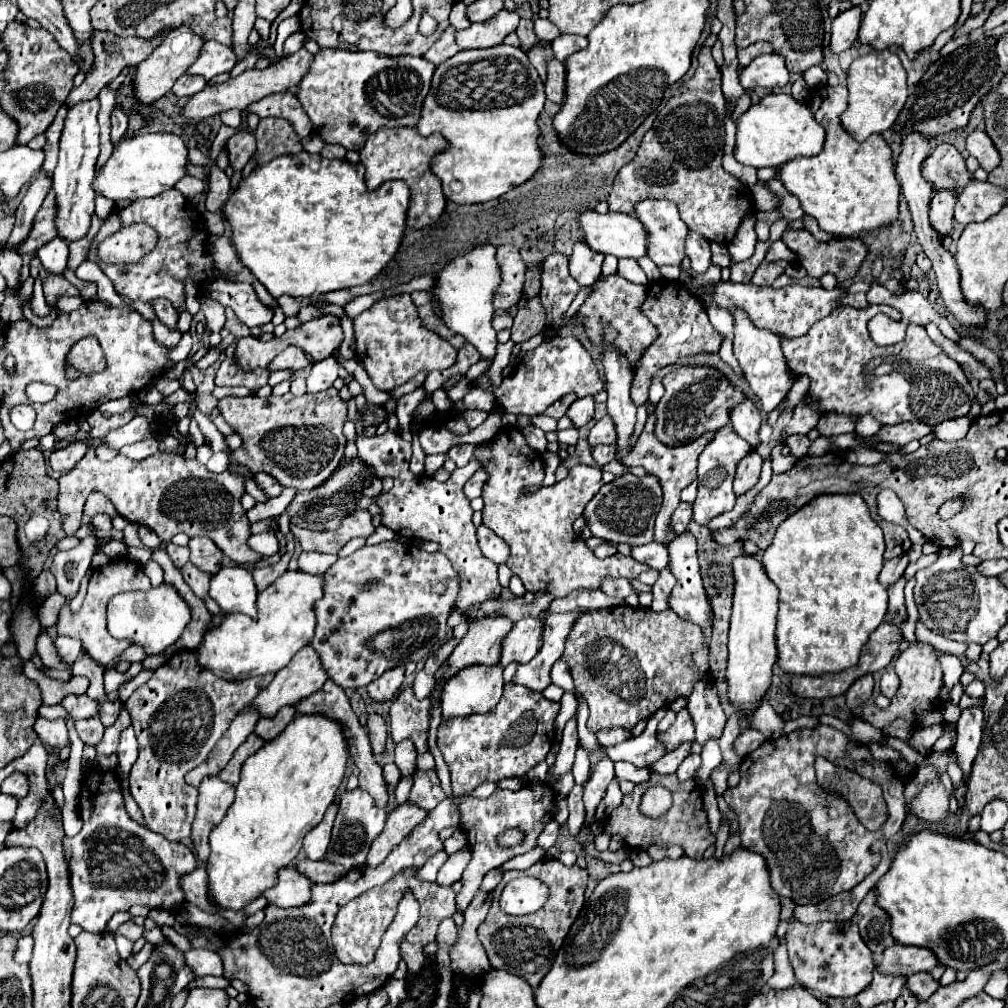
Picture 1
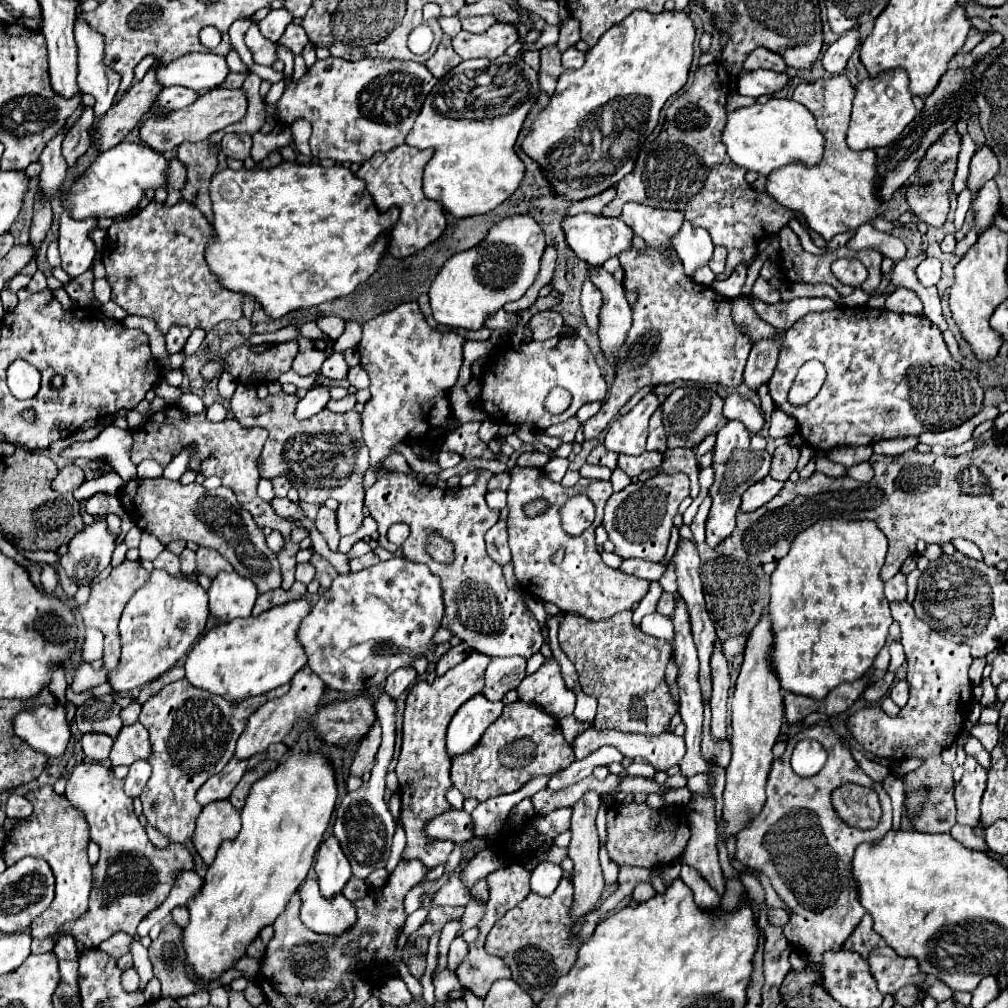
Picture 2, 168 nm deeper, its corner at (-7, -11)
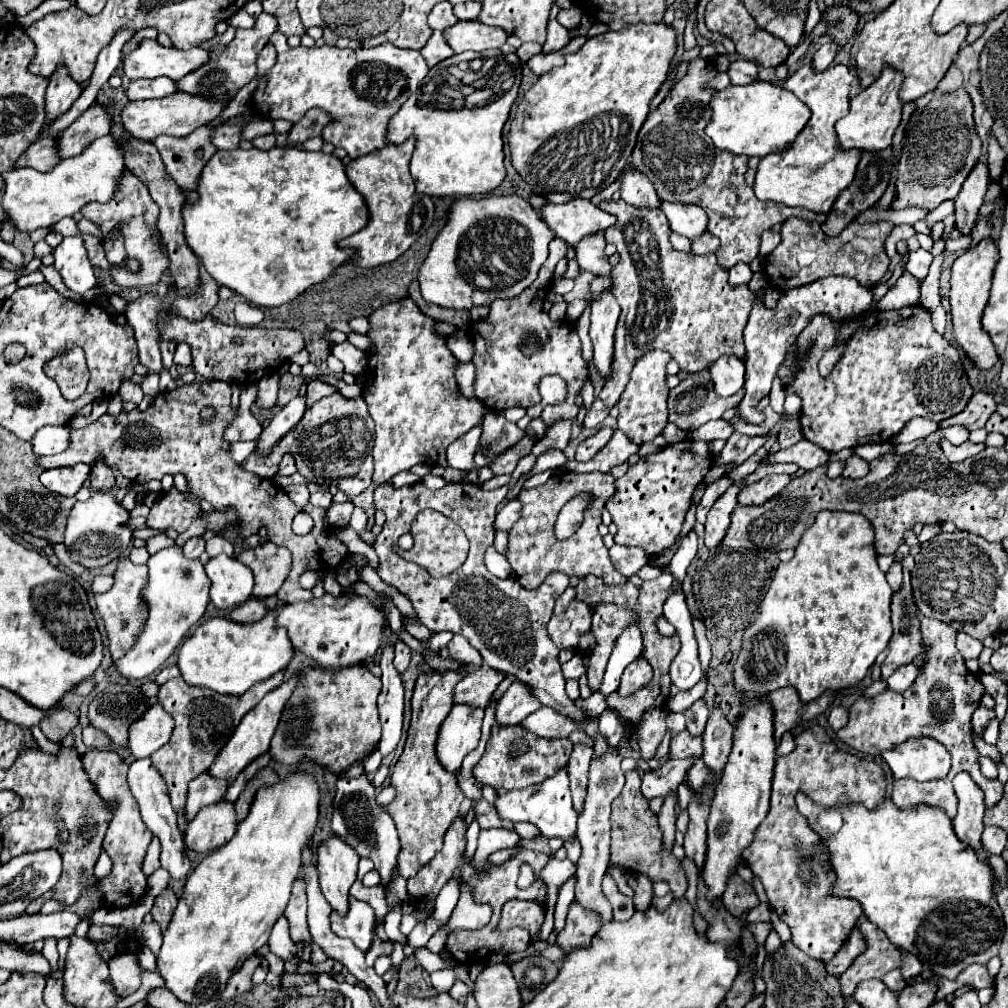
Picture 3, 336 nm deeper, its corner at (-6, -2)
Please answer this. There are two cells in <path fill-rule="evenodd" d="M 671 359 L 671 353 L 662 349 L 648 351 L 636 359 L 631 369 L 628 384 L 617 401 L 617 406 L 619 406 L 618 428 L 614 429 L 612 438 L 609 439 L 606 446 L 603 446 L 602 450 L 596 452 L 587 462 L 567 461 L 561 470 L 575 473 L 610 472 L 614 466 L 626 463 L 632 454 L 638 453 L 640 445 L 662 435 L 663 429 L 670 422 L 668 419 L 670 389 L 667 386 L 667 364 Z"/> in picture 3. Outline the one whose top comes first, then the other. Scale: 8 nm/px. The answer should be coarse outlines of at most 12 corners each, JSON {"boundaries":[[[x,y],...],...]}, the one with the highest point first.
{"boundaries":[[[654,349],[632,366],[618,429],[635,444],[670,422],[667,364]],[[614,429],[587,462],[567,461],[561,470],[606,473],[627,462],[640,445]]]}

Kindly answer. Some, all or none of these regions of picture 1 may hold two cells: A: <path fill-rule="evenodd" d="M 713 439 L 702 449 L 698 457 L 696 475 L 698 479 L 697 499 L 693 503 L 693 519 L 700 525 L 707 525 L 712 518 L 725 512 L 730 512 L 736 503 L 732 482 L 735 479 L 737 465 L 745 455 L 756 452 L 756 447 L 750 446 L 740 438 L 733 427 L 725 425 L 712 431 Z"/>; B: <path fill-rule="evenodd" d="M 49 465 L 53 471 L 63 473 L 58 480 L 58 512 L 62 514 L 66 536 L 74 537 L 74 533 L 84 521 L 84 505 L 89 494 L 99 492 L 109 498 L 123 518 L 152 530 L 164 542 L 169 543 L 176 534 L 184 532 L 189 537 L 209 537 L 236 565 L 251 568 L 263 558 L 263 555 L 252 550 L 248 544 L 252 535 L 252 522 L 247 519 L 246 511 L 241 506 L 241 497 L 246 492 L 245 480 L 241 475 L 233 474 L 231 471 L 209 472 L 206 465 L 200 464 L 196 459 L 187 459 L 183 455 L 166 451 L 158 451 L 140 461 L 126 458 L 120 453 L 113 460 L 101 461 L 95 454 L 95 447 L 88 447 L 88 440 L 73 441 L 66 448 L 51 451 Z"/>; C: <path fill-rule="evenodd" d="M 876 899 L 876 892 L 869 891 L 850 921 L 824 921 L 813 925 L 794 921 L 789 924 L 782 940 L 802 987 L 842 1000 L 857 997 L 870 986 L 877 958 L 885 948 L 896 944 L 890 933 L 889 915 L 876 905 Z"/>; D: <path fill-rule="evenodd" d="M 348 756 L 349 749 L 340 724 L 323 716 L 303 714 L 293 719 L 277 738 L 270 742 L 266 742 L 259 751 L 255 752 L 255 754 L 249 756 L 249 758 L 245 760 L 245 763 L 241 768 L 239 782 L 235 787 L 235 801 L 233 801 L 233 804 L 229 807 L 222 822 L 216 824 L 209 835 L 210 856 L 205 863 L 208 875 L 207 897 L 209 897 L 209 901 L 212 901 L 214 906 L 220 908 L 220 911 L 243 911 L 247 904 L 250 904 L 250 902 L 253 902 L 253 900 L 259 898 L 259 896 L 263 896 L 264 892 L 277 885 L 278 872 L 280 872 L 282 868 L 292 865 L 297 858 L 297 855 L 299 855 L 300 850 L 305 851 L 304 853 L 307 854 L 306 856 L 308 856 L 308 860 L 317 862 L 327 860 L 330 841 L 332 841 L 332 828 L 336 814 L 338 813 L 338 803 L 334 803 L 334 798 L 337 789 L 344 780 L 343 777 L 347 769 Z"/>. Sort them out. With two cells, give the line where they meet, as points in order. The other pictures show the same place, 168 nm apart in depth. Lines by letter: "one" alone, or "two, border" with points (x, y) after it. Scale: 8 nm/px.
A: one
B: two, border (88, 447), (80, 460), (63, 473)
C: two, border (849, 921), (857, 926), (860, 938), (876, 958)
D: two, border (333, 803), (325, 810), (323, 817), (304, 836), (301, 845), (302, 849)

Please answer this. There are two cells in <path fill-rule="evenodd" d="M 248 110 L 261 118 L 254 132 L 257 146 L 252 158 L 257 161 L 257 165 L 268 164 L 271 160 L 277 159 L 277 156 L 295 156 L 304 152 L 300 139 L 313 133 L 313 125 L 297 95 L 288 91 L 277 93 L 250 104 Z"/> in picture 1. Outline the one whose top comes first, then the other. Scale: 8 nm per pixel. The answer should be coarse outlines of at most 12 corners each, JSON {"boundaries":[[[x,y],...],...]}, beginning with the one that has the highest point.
{"boundaries":[[[285,91],[250,104],[261,119],[289,121],[300,139],[313,133],[297,95]],[[262,118],[254,132],[257,165],[304,152],[289,121]]]}

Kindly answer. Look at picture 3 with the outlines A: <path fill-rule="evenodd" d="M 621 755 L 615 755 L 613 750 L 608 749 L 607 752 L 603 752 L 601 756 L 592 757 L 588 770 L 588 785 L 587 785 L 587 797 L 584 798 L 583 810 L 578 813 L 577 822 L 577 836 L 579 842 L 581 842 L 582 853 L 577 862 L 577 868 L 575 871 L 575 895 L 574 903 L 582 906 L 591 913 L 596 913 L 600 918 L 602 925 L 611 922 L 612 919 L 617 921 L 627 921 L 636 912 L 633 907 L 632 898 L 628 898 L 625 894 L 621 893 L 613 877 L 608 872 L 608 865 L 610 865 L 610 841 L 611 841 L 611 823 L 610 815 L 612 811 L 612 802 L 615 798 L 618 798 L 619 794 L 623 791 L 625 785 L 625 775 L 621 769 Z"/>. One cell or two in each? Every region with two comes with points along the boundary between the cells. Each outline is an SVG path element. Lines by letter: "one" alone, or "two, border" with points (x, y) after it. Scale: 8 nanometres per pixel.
A: two, border (607, 870), (602, 877), (601, 891), (611, 906), (613, 918)

